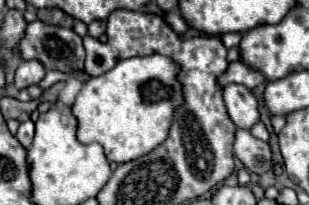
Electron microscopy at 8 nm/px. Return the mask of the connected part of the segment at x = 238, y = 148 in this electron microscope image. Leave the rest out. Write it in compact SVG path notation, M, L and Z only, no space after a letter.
M237 129L235 143L233 143L233 153L241 159L241 163L251 173L263 175L265 171L273 169L273 159L271 159L271 147L269 147L269 143L255 139L245 129Z

